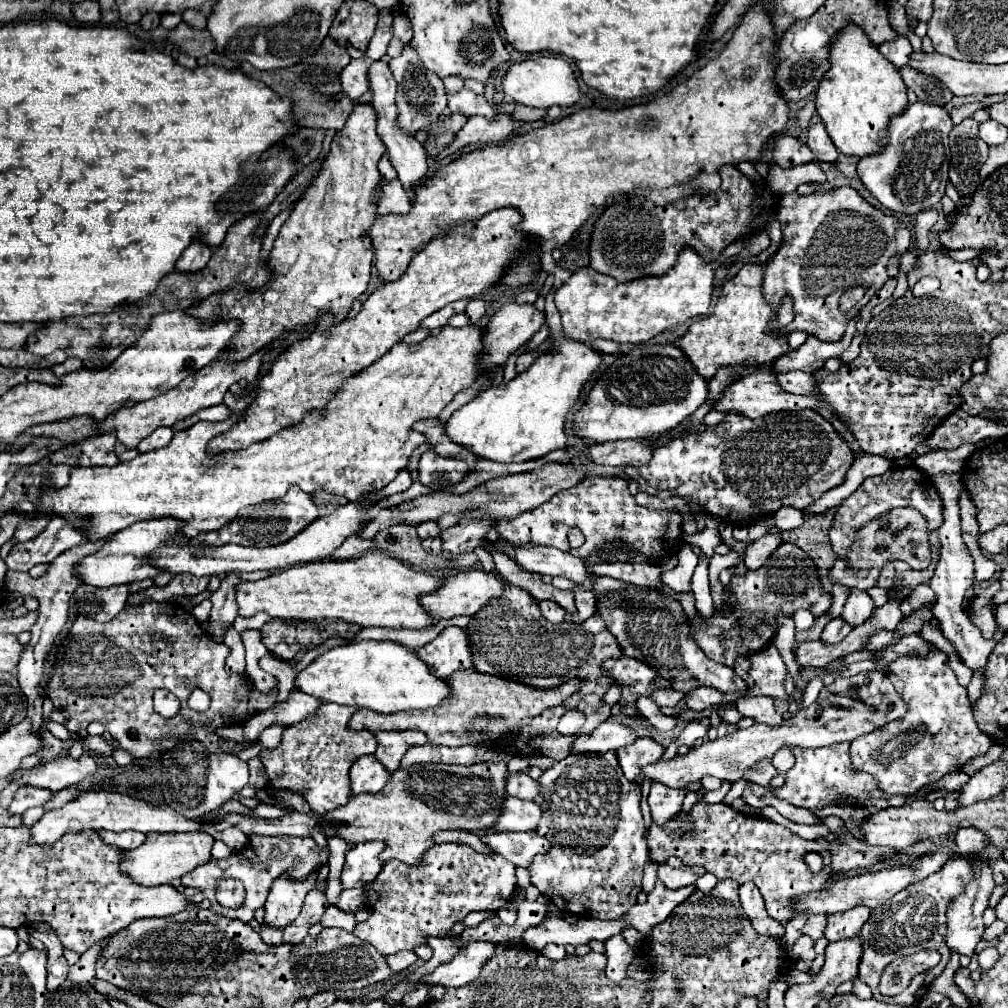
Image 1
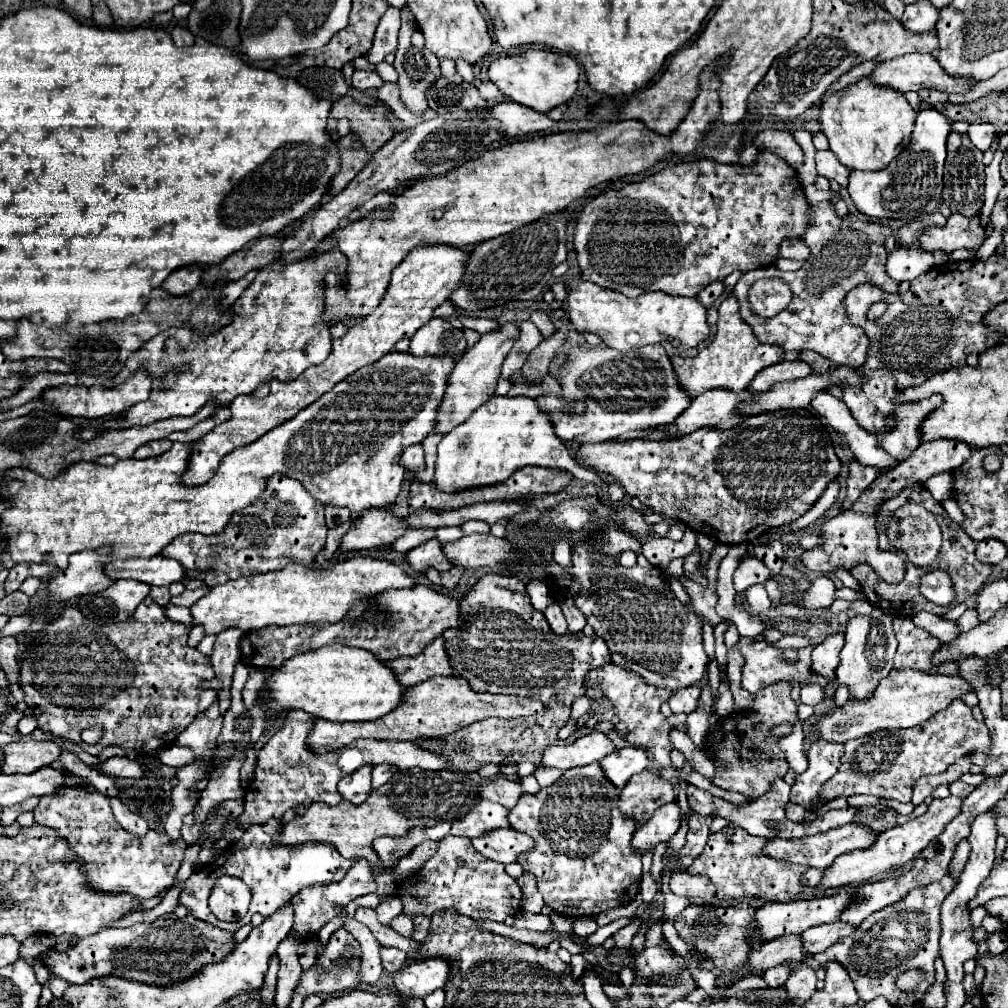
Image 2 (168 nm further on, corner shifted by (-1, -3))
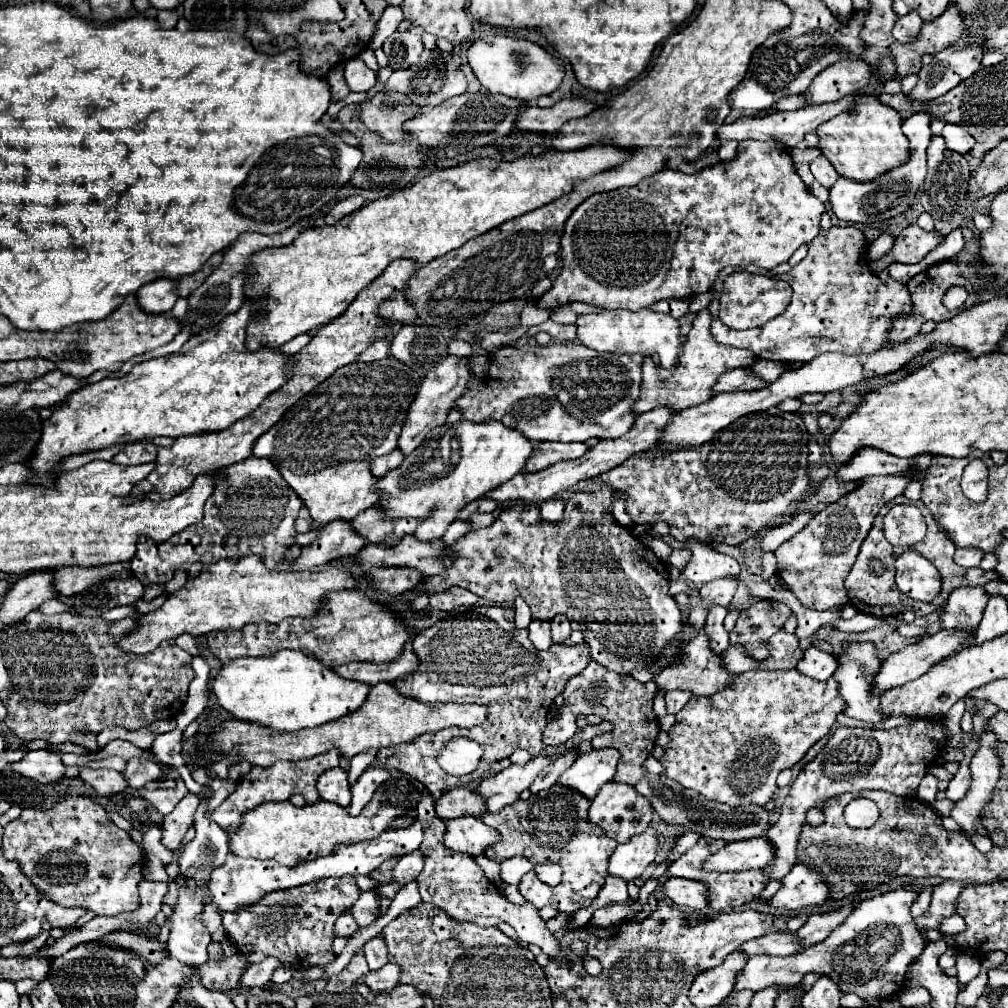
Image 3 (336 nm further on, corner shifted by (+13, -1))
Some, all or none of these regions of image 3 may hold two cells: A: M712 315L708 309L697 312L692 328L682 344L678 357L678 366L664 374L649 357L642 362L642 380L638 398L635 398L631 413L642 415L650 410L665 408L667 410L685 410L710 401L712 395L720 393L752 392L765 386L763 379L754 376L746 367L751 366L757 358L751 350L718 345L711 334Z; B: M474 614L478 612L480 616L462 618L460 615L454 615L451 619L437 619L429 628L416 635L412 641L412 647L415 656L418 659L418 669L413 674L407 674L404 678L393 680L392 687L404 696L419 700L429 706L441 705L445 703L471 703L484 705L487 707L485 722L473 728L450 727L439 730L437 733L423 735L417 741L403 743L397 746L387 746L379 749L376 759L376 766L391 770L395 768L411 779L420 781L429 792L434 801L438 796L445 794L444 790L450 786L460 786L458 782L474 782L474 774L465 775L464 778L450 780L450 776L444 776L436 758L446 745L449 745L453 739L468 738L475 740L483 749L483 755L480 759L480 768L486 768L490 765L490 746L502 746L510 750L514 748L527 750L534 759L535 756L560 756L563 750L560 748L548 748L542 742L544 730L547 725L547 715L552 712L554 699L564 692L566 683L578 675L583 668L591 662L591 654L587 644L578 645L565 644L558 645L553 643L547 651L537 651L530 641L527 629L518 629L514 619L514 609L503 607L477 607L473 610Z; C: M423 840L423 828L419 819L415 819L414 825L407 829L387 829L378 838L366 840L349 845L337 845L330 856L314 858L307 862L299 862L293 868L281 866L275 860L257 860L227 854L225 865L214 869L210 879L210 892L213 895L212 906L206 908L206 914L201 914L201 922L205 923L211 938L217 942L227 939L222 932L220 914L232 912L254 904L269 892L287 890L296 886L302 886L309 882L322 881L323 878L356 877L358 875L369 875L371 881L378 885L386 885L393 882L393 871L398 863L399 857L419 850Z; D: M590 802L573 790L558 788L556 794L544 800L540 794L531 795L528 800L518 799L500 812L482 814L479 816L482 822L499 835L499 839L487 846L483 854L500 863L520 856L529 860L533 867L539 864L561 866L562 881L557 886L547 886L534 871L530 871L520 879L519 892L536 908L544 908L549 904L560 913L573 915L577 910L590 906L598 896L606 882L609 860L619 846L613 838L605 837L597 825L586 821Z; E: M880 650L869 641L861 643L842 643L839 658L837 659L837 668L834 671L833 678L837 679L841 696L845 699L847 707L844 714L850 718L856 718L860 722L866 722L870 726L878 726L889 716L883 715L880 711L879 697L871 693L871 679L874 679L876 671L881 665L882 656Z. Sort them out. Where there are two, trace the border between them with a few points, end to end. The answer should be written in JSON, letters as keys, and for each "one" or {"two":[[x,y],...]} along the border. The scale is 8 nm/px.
{"A":{"two":[[744,369],[741,367],[728,369],[714,382],[711,390],[712,394]]},"B":"one","C":{"two":[[398,857],[389,857],[368,874]]},"D":"one","E":"one"}

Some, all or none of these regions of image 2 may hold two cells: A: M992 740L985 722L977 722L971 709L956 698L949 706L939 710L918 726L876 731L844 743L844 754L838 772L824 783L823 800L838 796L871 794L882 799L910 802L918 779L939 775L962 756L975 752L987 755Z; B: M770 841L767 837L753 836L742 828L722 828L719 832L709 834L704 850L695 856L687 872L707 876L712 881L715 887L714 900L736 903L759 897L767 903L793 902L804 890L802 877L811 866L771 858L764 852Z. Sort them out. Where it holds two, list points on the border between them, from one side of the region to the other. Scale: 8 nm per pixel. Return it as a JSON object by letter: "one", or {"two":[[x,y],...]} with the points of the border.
{"A":"one","B":"one"}

